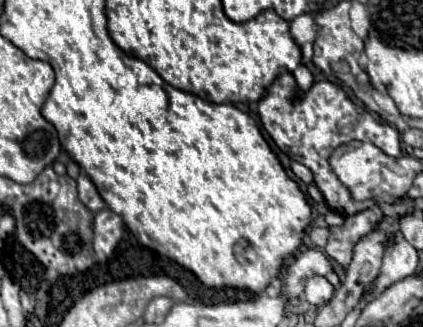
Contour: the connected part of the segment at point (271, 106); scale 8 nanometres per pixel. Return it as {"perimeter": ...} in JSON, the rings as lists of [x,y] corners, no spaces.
{"perimeter":[[[292,74],[278,76],[270,84],[266,96],[260,100],[258,114],[264,130],[278,144],[278,148],[286,152],[292,160],[308,166],[314,172],[314,182],[324,194],[330,210],[342,216],[352,216],[356,212],[362,212],[364,208],[374,206],[374,200],[364,200],[364,202],[352,200],[352,194],[342,185],[328,164],[331,153],[340,144],[350,140],[372,142],[384,152],[402,152],[400,132],[386,122],[374,120],[374,116],[368,110],[356,108],[356,104],[348,98],[346,90],[330,80],[314,82],[308,92],[300,92],[296,88],[296,80]]]}

